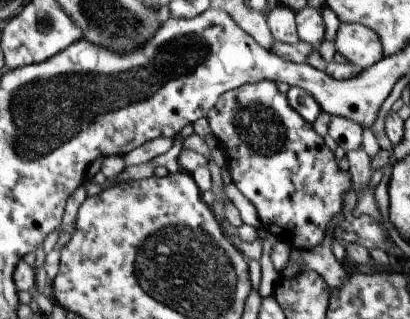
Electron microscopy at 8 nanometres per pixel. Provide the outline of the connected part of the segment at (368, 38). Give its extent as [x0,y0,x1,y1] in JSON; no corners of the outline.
[332,23,383,71]

